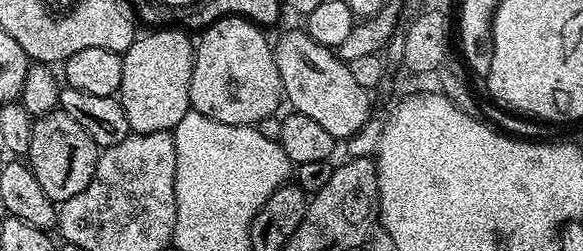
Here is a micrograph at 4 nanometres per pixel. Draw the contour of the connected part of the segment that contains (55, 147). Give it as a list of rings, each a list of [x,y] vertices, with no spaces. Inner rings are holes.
[[[60,109],[34,120],[27,163],[43,191],[54,203],[73,198],[87,187],[99,157],[100,148],[87,131]]]

